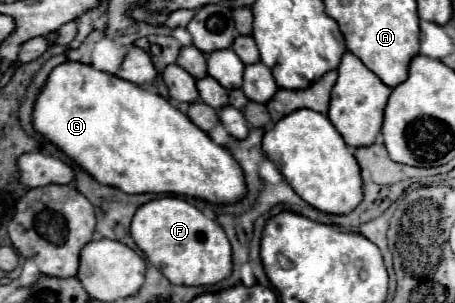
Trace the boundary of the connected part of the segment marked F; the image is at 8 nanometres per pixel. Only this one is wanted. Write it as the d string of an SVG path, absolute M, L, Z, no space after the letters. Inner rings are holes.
M160 197L140 205L134 213L130 235L170 283L214 285L232 273L232 247L224 229L180 197Z

